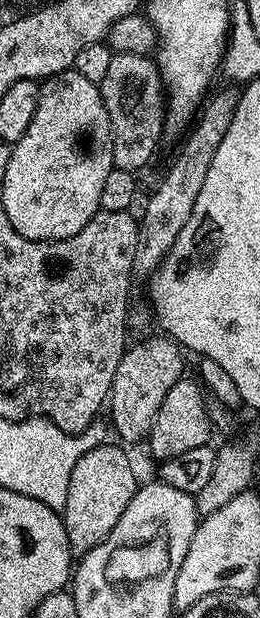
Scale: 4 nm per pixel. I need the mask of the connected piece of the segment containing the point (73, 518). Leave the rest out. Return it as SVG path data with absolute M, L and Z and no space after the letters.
M107 443L90 449L72 467L72 479L68 483L68 499L61 506L60 516L66 534L70 540L71 554L81 555L92 551L96 543L100 543L116 527L120 515L124 515L124 507L132 503L132 495L138 490L140 478L134 474L134 465L130 457L118 443Z

